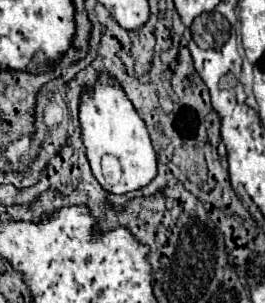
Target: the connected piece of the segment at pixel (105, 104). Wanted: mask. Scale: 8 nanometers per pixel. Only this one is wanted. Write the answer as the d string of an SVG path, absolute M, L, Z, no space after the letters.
M100 74L94 90L82 96L80 128L92 174L104 190L110 194L128 194L142 190L154 180L156 152L150 144L148 130L124 90L110 76Z

